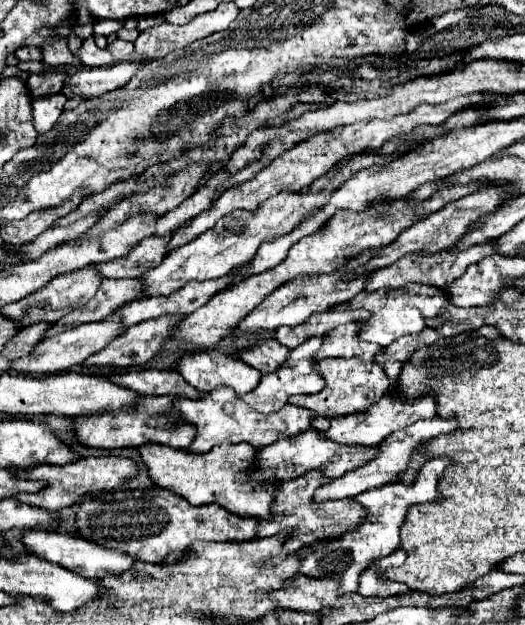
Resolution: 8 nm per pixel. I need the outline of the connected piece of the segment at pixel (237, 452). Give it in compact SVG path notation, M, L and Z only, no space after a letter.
M223 442L207 454L185 454L185 450L177 450L171 446L145 444L139 448L139 454L155 486L167 488L187 498L187 502L191 502L193 506L217 502L219 506L241 518L269 518L275 486L279 486L279 482L269 482L261 486L249 478L249 466L255 462L257 454L257 448L253 448L251 444Z

